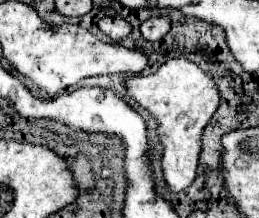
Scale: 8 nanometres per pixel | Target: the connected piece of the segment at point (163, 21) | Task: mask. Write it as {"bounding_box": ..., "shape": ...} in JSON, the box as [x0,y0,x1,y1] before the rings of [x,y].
{"bounding_box":[140,17,170,41],"shape":[[[150,17],[140,25],[140,31],[146,41],[160,41],[170,31],[170,17]]]}

